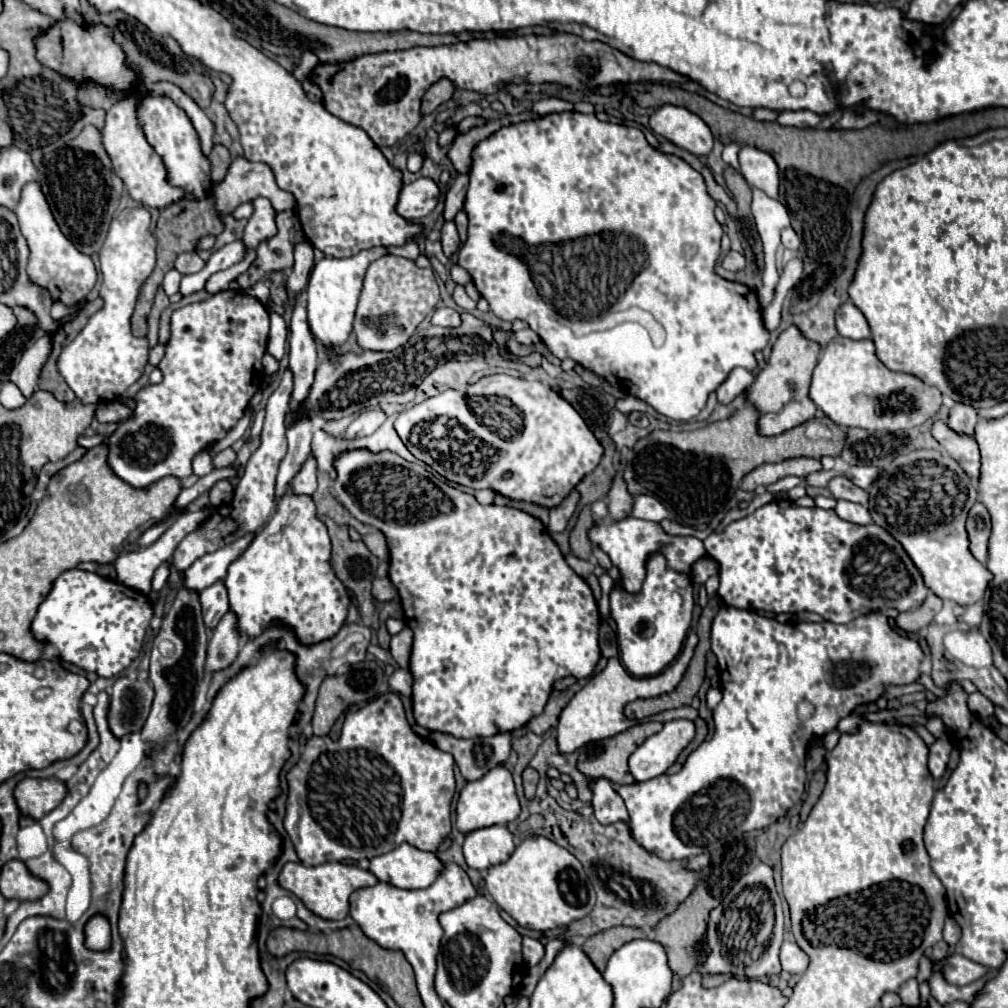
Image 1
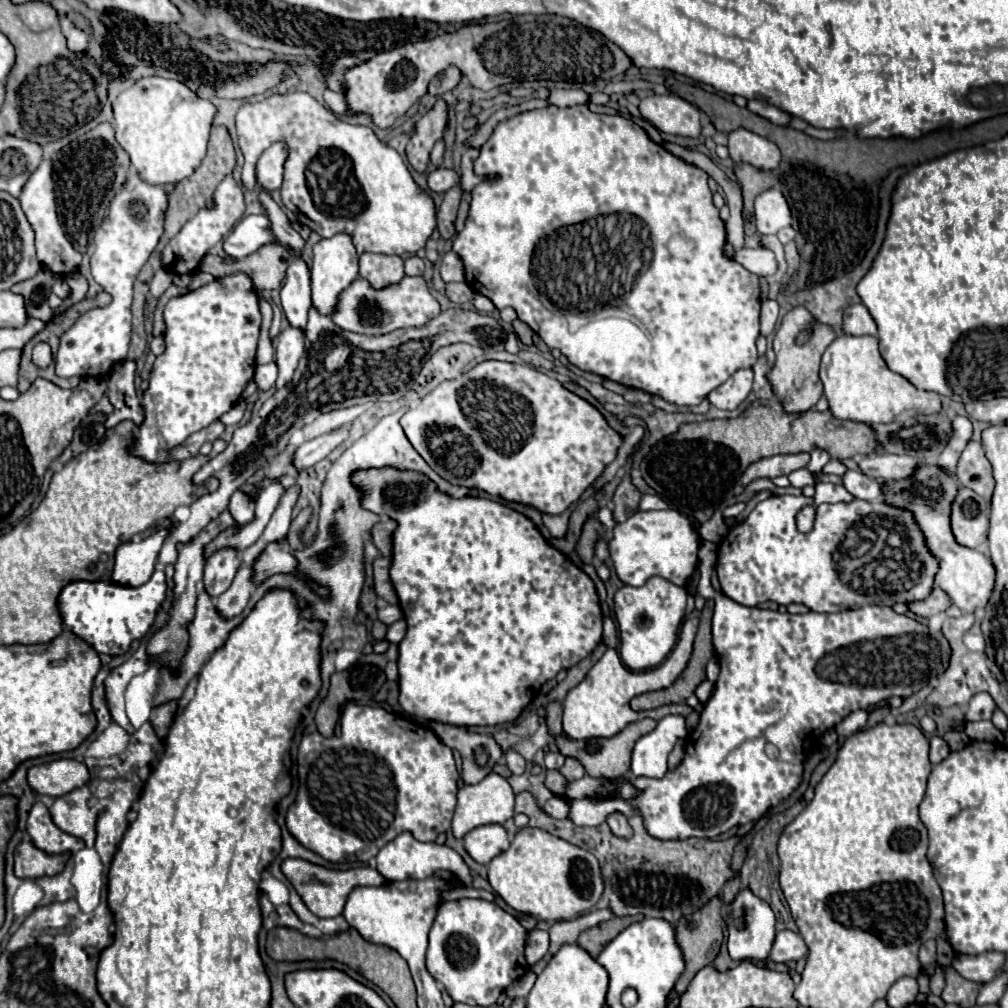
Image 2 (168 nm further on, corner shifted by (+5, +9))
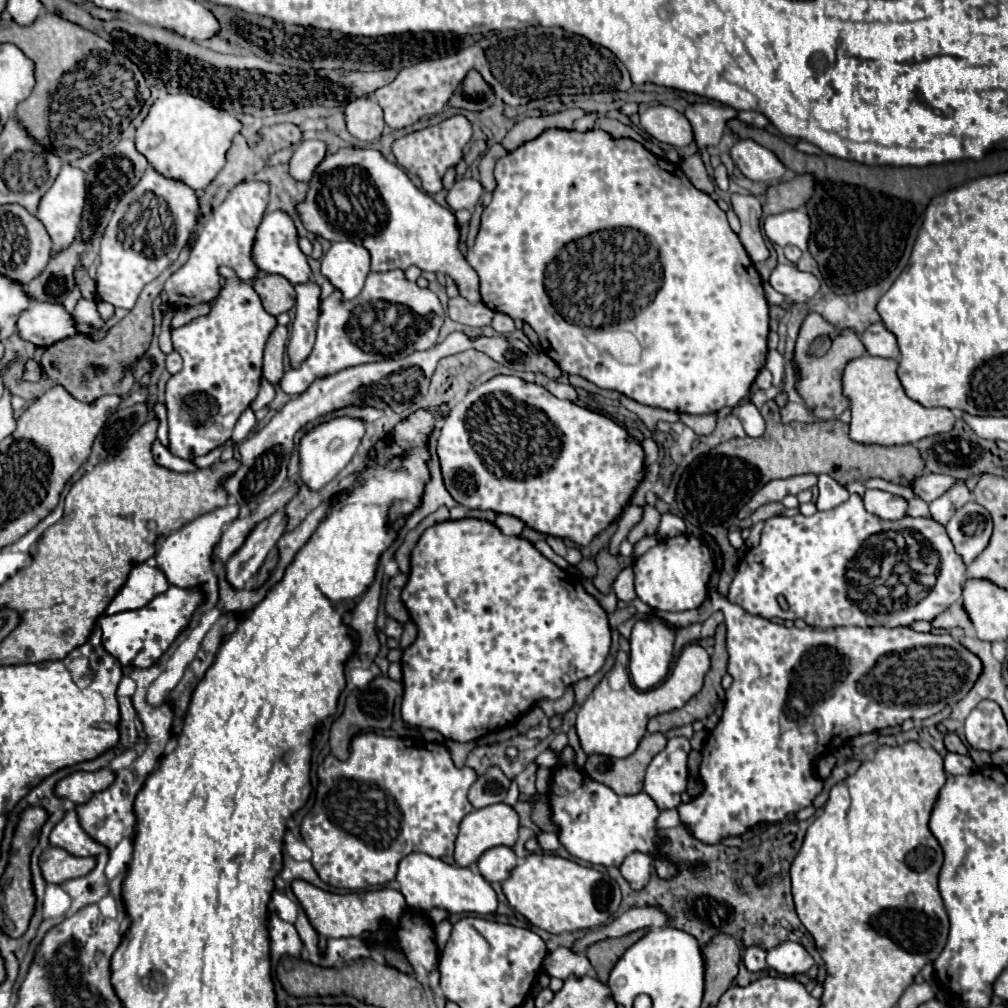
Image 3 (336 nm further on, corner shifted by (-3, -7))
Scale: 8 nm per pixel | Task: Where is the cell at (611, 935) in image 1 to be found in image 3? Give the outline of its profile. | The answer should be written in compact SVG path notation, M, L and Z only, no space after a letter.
M636 930L628 936L622 936L622 938L608 938L608 940L600 940L592 946L588 946L586 954L588 954L588 960L592 962L594 970L596 970L596 978L606 984L608 982L608 974L610 970L614 968L614 964L618 962L618 958L636 942L640 940L648 930Z

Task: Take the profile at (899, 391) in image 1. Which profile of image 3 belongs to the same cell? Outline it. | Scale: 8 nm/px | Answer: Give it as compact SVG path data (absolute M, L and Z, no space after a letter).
M864 354L848 362L844 370L844 394L852 400L850 438L860 444L900 446L914 444L926 436L944 434L954 428L954 414L948 408L926 408L906 396L898 380L898 362Z

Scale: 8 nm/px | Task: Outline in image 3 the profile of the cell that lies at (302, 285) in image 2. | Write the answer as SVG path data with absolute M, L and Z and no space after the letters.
M276 210L276 212L270 212L270 214L264 216L264 220L258 228L258 236L256 236L252 256L254 256L260 270L270 272L270 274L282 274L292 284L310 280L312 272L310 272L310 266L308 266L308 260L306 260L304 252L298 246L298 230L296 230L290 214L284 212L284 210Z

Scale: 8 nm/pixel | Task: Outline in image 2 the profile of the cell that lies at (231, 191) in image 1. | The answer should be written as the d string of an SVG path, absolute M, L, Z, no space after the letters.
M272 144L266 152L262 152L262 156L256 162L258 186L262 186L270 192L280 188L284 156L288 156L288 148L284 148L284 144Z

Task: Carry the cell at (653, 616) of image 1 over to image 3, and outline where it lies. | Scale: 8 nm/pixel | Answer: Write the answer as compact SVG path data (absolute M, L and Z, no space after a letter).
M656 616L636 622L630 636L628 672L638 690L654 688L668 674L674 638L676 630L666 628Z

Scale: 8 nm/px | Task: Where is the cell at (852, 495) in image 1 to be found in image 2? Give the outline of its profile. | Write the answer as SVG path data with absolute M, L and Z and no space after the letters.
M846 470L842 476L842 484L854 498L860 498L866 502L880 500L880 484L868 476L864 476L858 470Z

